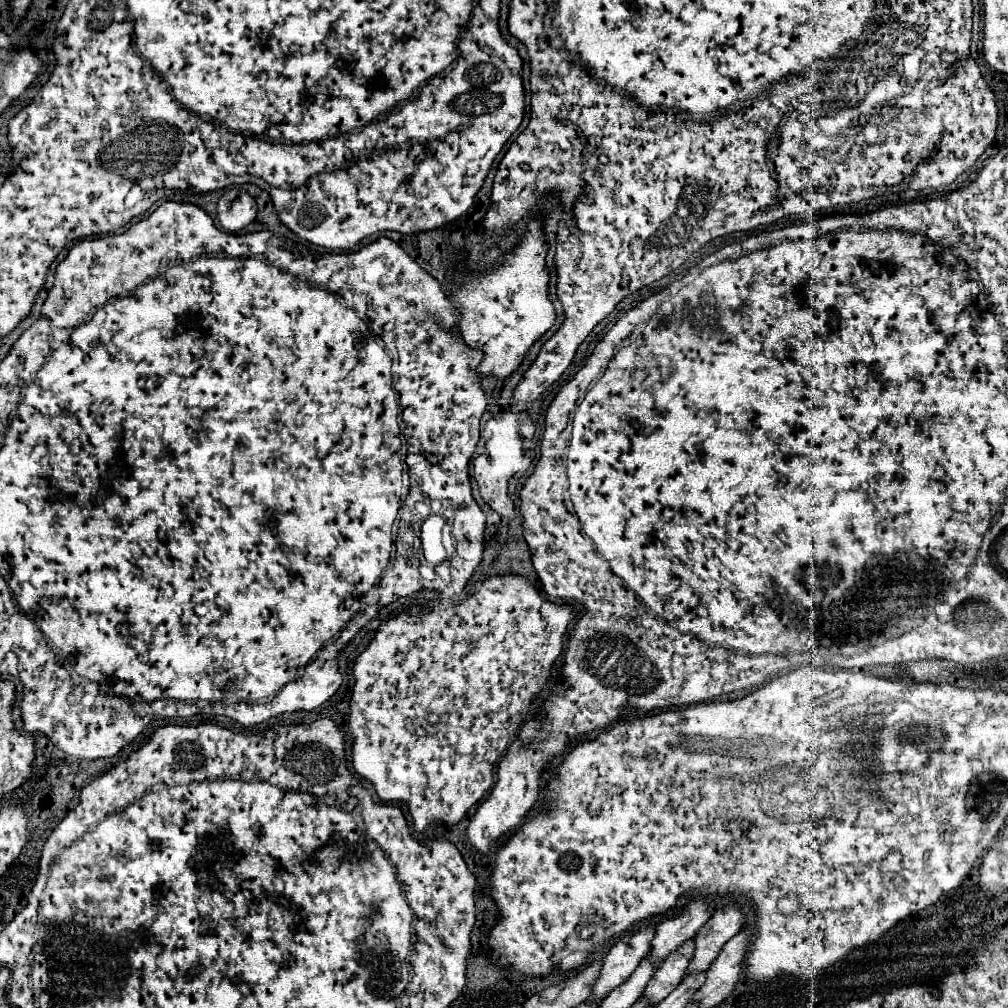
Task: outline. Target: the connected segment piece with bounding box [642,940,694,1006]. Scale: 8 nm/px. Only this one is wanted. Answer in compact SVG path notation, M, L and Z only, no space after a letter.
M686 940L656 968L652 980L646 984L642 992L642 998L646 998L648 1006L656 1006L682 982L682 976L686 974L692 954L694 954L694 940Z

